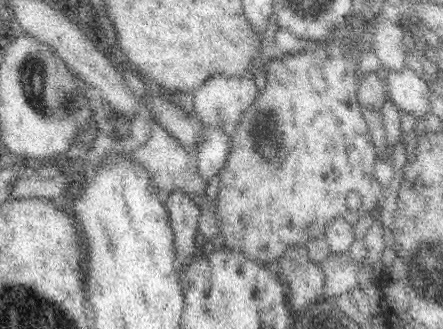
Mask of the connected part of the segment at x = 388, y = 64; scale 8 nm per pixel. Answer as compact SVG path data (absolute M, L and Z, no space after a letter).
M382 17L378 18L375 24L375 28L371 35L371 47L375 51L375 54L380 61L381 67L390 69L392 71L402 70L405 66L405 51L406 45L404 41L404 31L392 23L388 19Z

